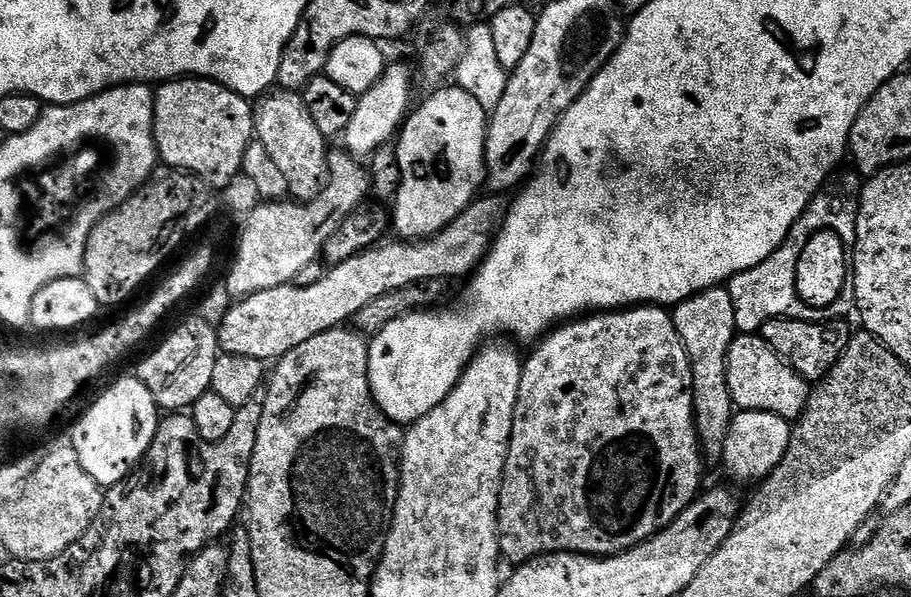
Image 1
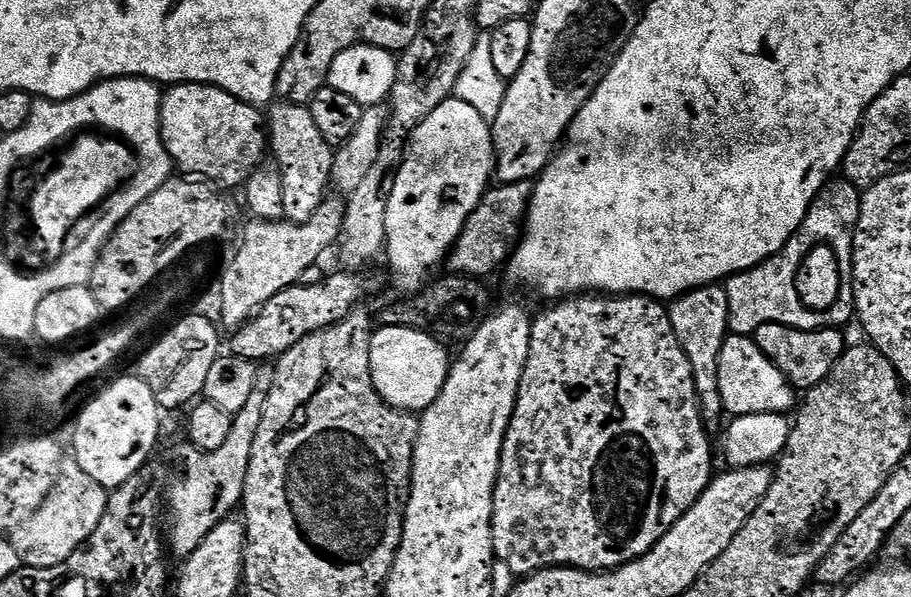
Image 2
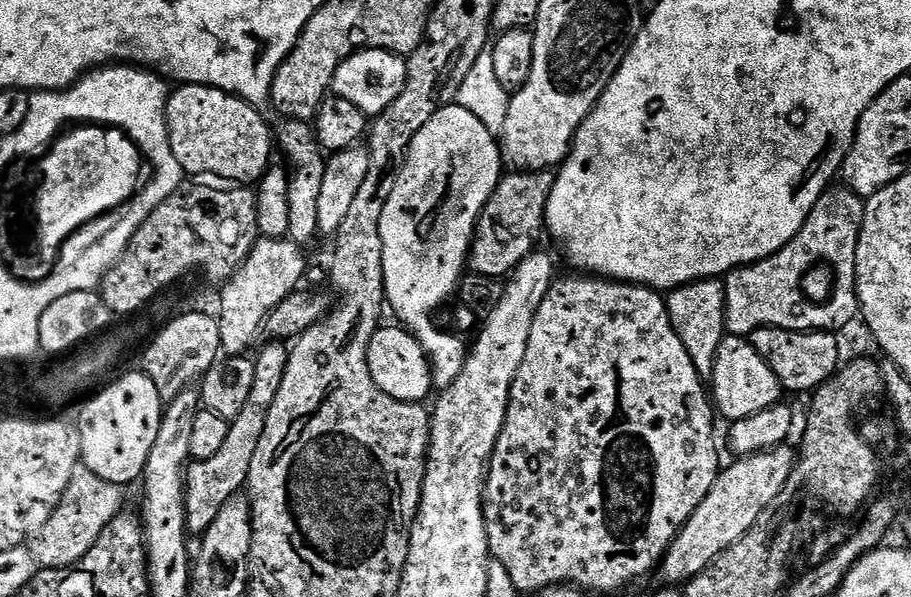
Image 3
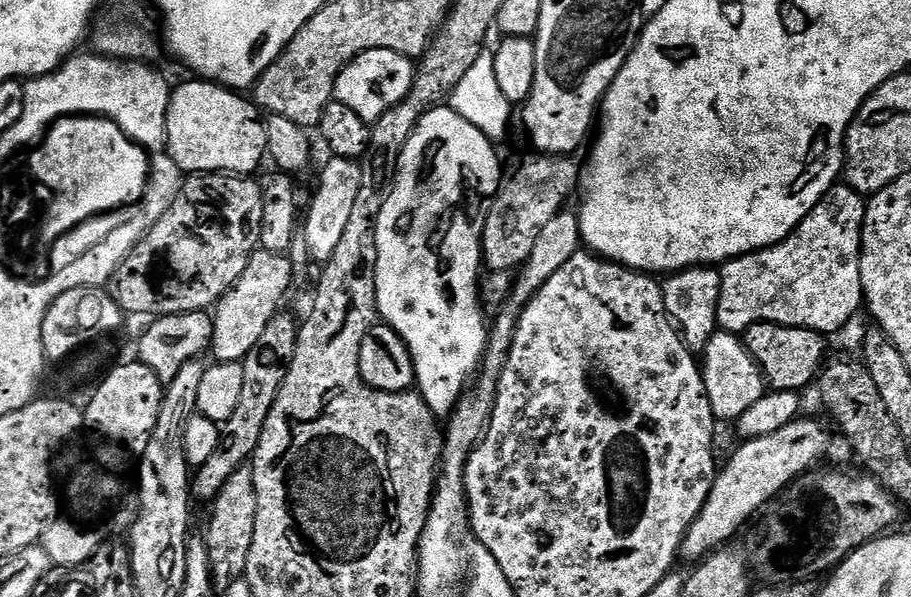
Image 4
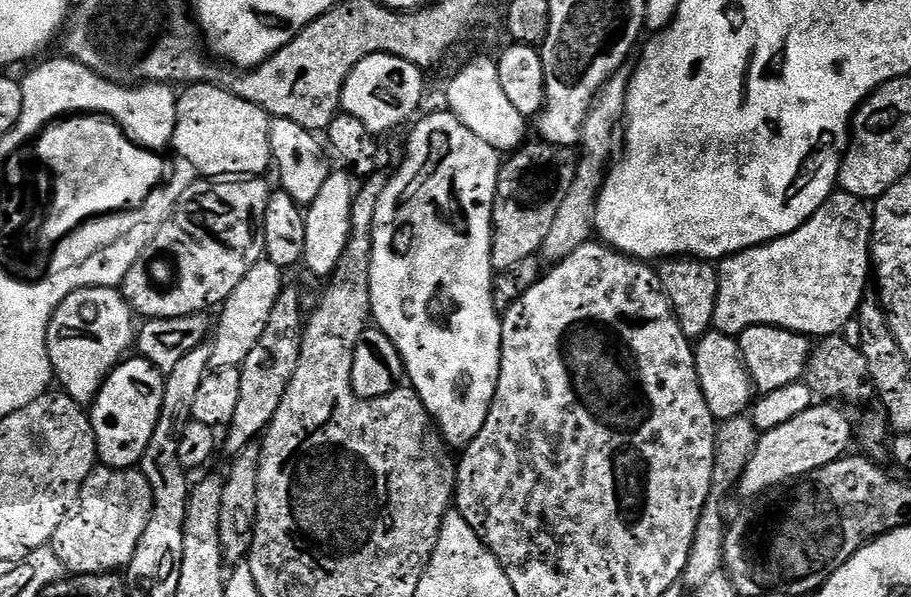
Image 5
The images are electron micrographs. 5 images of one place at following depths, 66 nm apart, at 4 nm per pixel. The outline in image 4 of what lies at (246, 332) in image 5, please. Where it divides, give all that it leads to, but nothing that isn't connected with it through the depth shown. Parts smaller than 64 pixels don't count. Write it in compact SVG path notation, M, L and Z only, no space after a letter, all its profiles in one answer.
M257 251L256 255L246 266L242 278L238 278L235 288L222 297L220 303L214 308L214 334L212 335L211 355L216 355L217 361L229 364L235 360L243 362L245 358L258 346L258 338L266 330L270 318L274 318L281 311L280 303L284 300L284 295L288 292L288 287L292 284L292 264L288 261L287 255L278 252Z

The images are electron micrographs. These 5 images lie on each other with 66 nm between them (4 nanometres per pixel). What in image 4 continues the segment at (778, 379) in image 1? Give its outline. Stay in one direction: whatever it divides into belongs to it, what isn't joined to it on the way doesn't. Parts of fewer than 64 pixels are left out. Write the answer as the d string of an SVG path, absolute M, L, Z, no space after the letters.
M717 330L712 335L702 353L702 371L706 394L710 398L710 410L716 415L717 421L739 420L742 414L746 414L746 410L750 410L750 406L754 406L754 402L766 395L764 375L760 373L760 367L737 333Z

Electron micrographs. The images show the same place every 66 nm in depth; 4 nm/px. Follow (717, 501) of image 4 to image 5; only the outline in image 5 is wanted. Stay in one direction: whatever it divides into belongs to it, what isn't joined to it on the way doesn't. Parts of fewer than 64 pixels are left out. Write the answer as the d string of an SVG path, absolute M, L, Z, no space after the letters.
M816 402L790 422L763 433L739 482L739 491L756 498L793 480L819 473L827 464L839 460L854 444L854 424L852 428L852 420L843 410L832 402Z

